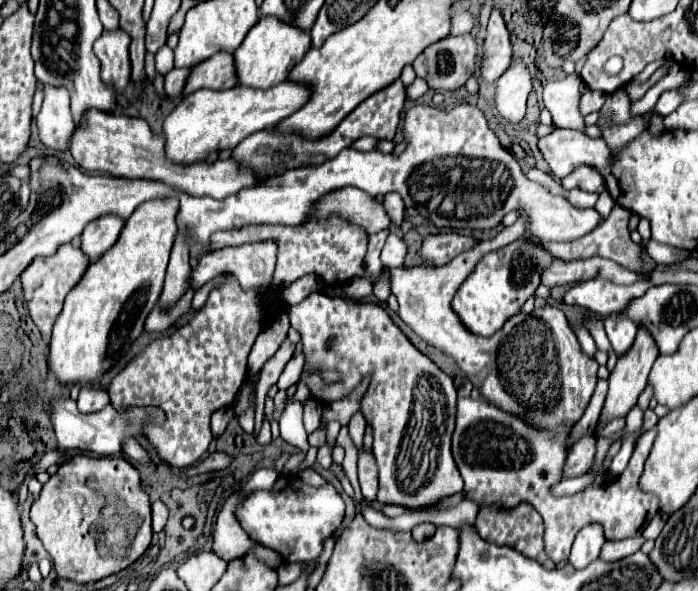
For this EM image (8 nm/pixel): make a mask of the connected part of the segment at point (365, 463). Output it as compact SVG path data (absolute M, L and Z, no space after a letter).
M363 450L359 452L359 484L361 484L363 496L369 502L375 500L375 494L377 494L377 466L375 466L373 454L367 454Z

